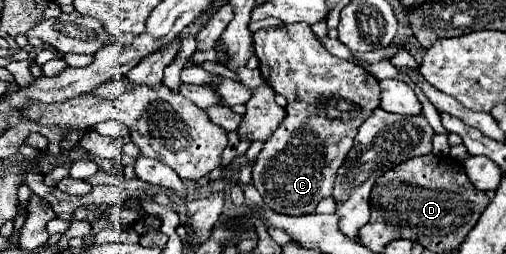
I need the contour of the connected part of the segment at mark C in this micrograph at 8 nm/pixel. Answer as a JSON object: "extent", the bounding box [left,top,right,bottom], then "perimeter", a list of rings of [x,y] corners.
{"extent":[252,23,380,215],"perimeter":[[[292,23],[292,25],[284,25],[284,27],[278,27],[278,29],[258,29],[254,35],[254,49],[256,49],[256,57],[260,61],[260,71],[262,71],[262,77],[266,79],[266,83],[280,95],[284,95],[288,99],[288,105],[286,105],[286,119],[282,121],[282,125],[276,129],[276,133],[270,137],[270,141],[264,143],[264,149],[260,151],[258,159],[254,161],[254,167],[252,167],[252,183],[254,187],[260,191],[262,195],[262,201],[264,205],[268,207],[290,207],[294,213],[292,215],[306,215],[306,213],[314,213],[314,207],[326,199],[326,197],[332,197],[332,189],[334,189],[334,177],[336,177],[336,171],[338,167],[342,165],[346,153],[350,151],[352,143],[354,143],[354,137],[360,129],[360,125],[372,115],[372,111],[380,105],[380,87],[378,87],[378,79],[374,75],[370,75],[364,67],[352,63],[352,61],[344,61],[340,57],[334,57],[320,41],[318,37],[312,33],[310,25],[306,23]]]}

